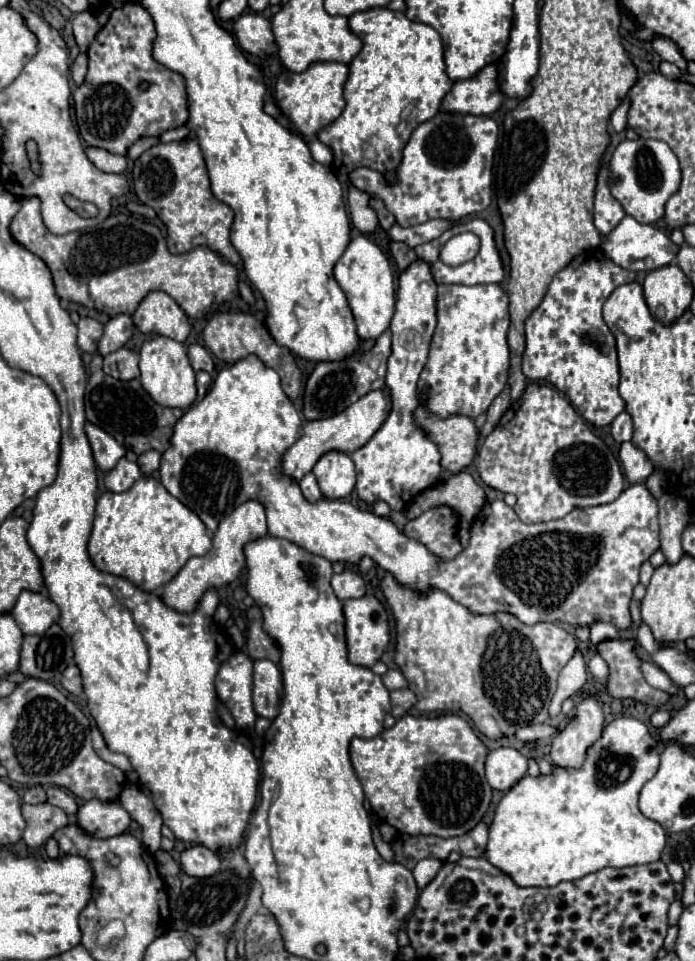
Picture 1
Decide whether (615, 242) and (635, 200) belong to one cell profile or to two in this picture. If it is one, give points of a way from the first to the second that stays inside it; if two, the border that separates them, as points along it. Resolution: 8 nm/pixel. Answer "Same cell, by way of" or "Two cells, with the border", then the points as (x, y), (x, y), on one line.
Two cells, with the border (627, 214), (629, 216), (634, 217), (634, 219), (637, 219), (640, 223), (658, 225)

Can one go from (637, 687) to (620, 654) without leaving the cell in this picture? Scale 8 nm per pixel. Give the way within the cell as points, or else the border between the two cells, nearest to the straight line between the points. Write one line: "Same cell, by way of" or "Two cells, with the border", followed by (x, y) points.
Same cell, by way of (632, 668)

